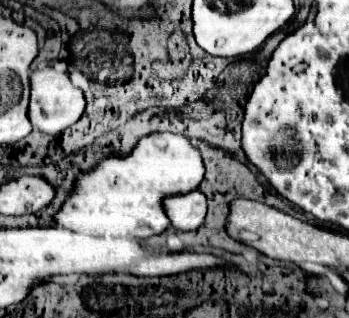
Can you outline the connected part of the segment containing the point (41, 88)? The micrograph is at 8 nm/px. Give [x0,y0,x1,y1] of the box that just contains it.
[28,68,86,136]

